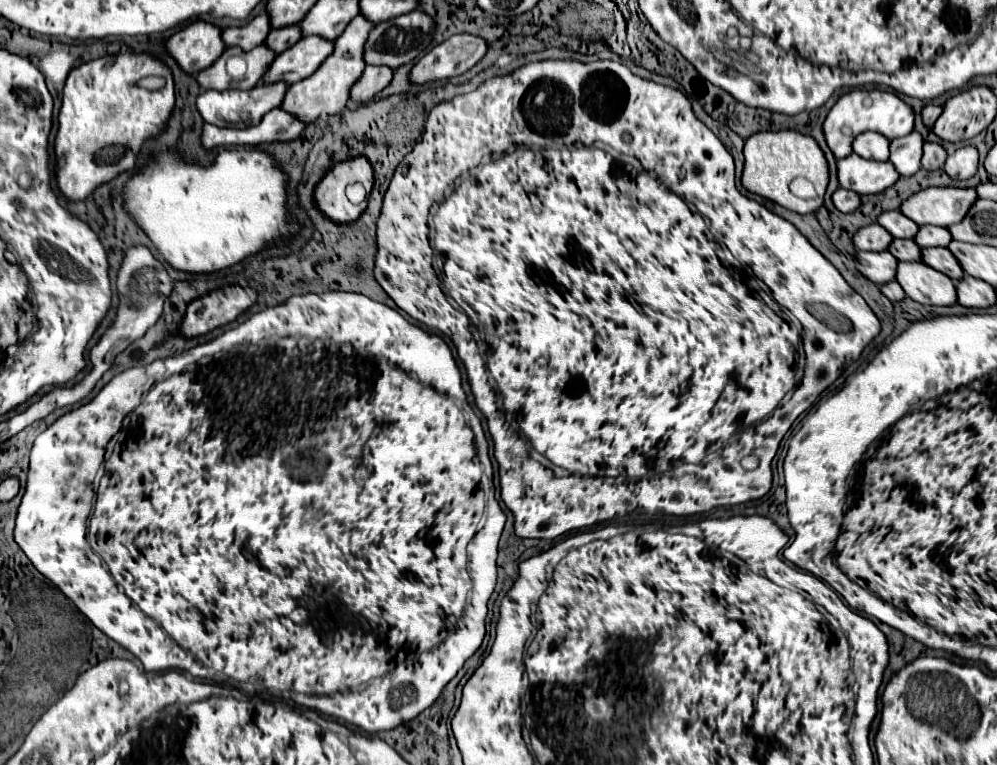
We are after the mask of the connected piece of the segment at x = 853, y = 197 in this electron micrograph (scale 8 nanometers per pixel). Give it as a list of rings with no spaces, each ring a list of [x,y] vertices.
[[[837,189],[833,193],[833,203],[841,213],[851,213],[861,205],[861,195],[853,193],[849,189]]]

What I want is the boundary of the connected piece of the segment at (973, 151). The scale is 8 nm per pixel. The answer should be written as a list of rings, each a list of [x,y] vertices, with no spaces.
[[[967,145],[949,155],[943,169],[953,179],[969,179],[977,173],[977,165],[979,165],[979,151],[977,147]]]

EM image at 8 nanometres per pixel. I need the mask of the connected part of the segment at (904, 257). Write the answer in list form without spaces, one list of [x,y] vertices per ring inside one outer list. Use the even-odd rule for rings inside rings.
[[[895,239],[889,245],[889,251],[899,261],[921,261],[921,249],[913,239]]]

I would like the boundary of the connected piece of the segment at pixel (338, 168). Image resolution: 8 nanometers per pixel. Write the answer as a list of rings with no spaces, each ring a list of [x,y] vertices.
[[[353,157],[341,163],[335,163],[325,177],[321,179],[321,183],[315,187],[315,201],[317,207],[335,223],[349,223],[355,221],[367,207],[367,201],[353,205],[347,195],[345,195],[345,187],[349,183],[363,183],[365,189],[371,193],[373,189],[373,165],[367,157]]]

